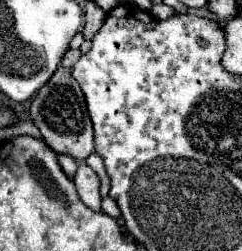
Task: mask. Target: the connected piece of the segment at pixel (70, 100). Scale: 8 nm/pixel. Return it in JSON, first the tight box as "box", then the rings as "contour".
{"box":[31,67,93,159],"contour":[[[59,67],[51,79],[39,89],[31,103],[31,119],[39,127],[43,139],[55,153],[67,153],[75,159],[87,159],[93,149],[93,125],[85,107],[85,95],[71,77],[71,69]]]}

